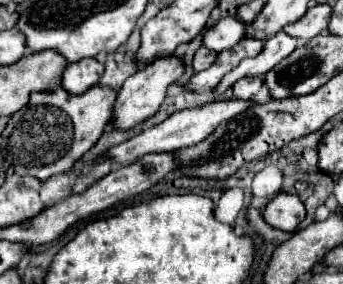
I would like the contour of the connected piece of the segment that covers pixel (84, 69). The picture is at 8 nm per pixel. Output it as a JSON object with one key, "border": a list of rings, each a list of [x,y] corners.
{"border":[[[82,58],[82,62],[74,62],[66,66],[62,76],[62,88],[70,94],[82,94],[94,84],[98,84],[104,72],[104,64],[96,58]]]}

